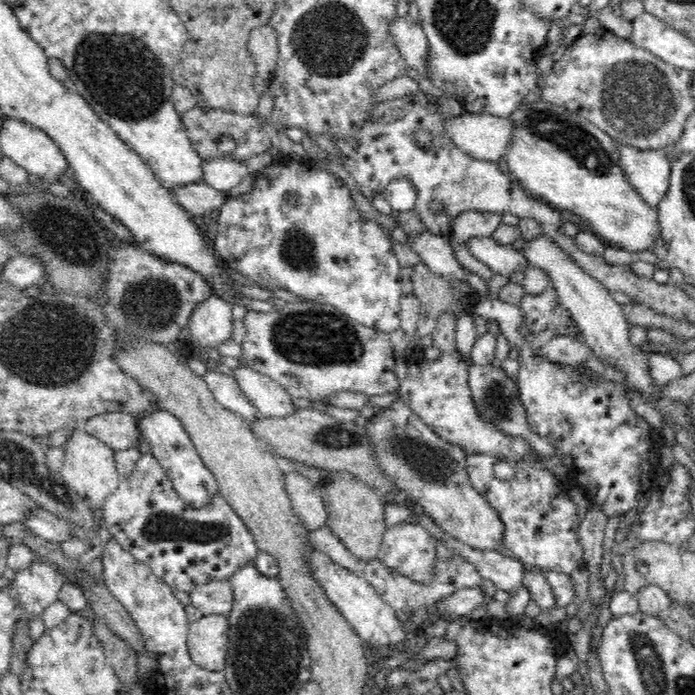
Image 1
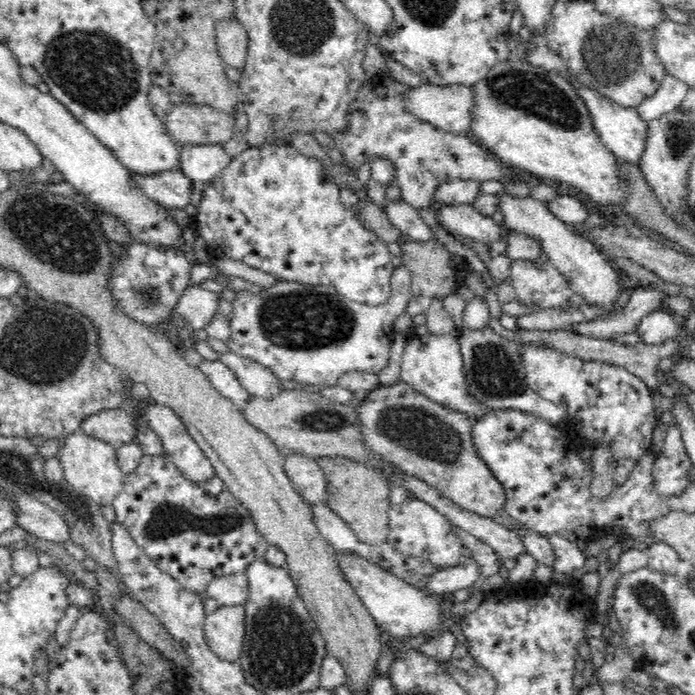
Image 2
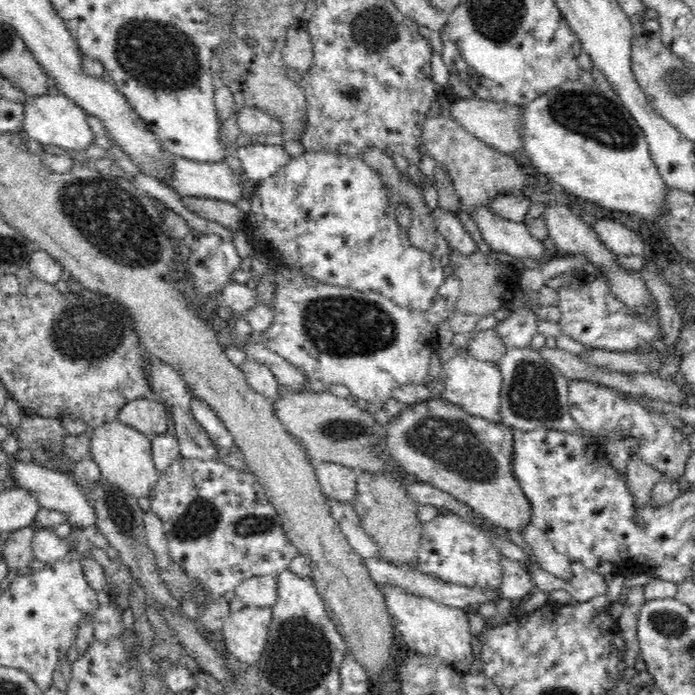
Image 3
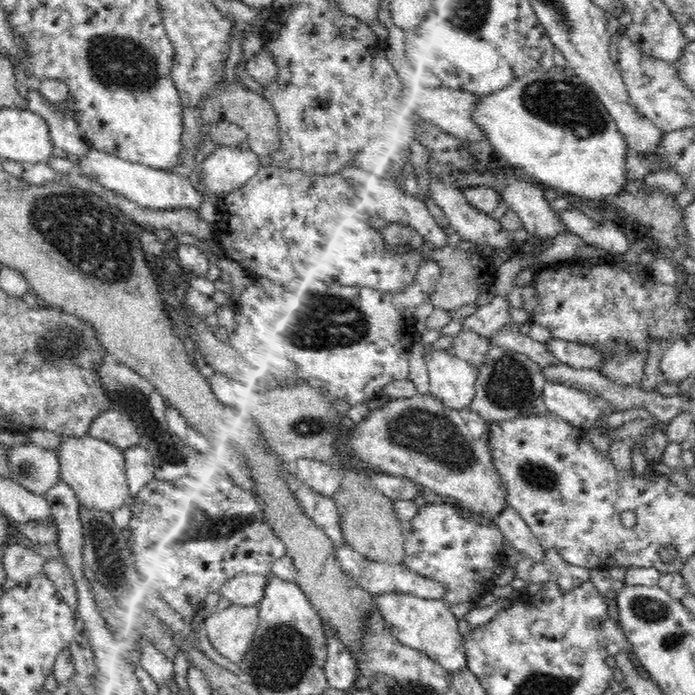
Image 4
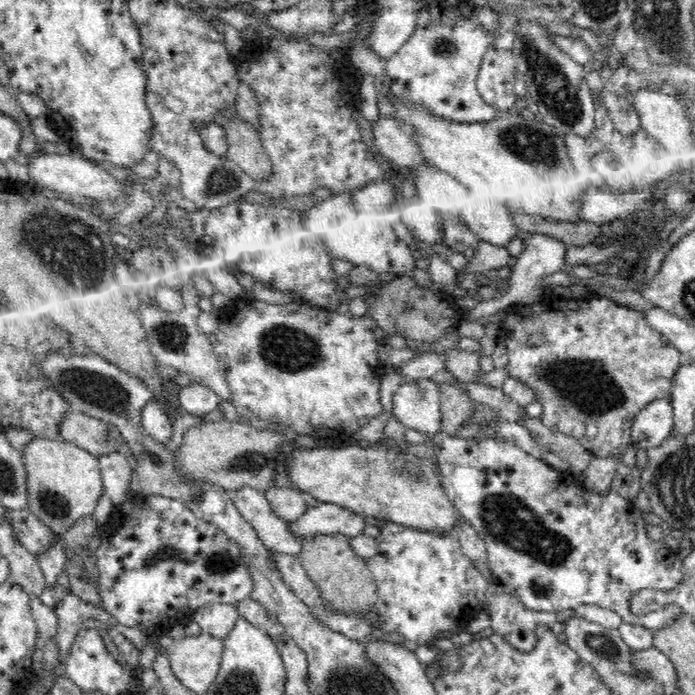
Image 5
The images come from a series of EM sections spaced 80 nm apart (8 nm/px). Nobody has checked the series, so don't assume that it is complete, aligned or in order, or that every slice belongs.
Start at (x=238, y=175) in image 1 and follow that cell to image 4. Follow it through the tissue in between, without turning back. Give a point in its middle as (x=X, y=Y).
(x=227, y=169)

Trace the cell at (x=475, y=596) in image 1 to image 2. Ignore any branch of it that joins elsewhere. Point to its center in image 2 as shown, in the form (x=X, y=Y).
(x=454, y=579)

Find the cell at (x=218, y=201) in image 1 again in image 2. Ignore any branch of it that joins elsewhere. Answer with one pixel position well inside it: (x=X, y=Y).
(x=173, y=190)

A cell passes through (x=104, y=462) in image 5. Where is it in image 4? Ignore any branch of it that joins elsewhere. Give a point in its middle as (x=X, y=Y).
(x=140, y=464)

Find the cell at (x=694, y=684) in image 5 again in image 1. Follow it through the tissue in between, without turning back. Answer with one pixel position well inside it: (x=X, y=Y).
(x=687, y=577)

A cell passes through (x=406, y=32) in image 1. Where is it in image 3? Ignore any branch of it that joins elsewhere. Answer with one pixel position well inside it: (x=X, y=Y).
(x=412, y=1)

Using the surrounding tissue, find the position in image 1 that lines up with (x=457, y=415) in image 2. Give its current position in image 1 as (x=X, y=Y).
(x=454, y=443)

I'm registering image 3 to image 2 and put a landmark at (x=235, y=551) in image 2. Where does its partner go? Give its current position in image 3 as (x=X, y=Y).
(x=265, y=552)

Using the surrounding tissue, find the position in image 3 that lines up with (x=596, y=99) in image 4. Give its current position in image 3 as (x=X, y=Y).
(x=619, y=108)

